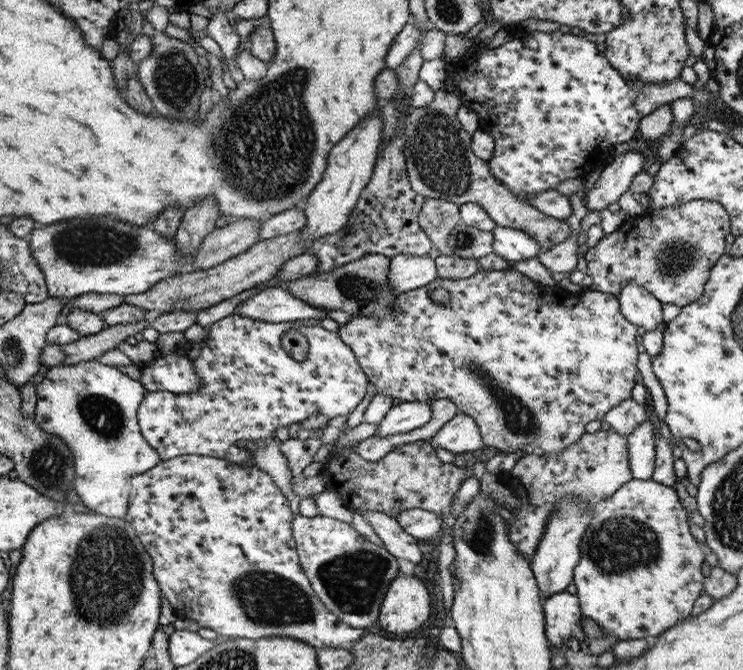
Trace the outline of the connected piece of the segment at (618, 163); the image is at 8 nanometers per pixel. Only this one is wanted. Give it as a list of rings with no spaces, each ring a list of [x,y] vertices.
[[[630,148],[625,154],[616,155],[601,172],[594,188],[584,196],[584,206],[591,210],[604,210],[610,203],[618,202],[620,196],[630,189],[636,174],[642,172],[649,153]]]

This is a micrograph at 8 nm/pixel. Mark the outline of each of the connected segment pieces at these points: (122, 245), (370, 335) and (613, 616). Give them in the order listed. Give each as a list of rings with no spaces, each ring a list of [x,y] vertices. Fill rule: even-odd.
[[[154,216],[152,222],[140,228],[126,226],[126,222],[116,222],[114,218],[96,218],[88,220],[88,224],[82,219],[74,222],[58,222],[58,226],[34,228],[28,238],[30,250],[34,252],[34,260],[38,262],[42,274],[45,275],[49,296],[58,296],[66,300],[88,293],[118,294],[125,297],[146,292],[162,279],[189,271],[194,264],[194,254],[190,256],[178,254],[176,234],[164,238],[158,230],[154,230],[153,222],[156,218]]]
[[[481,268],[476,274],[468,278],[454,280],[438,277],[426,286],[399,294],[396,298],[396,306],[392,308],[394,309],[392,316],[376,318],[376,316],[352,315],[348,322],[341,325],[337,333],[342,338],[342,342],[346,342],[350,346],[360,368],[364,370],[369,382],[374,384],[379,394],[384,394],[386,397],[401,402],[429,403],[431,400],[434,401],[434,398],[449,398],[451,402],[456,404],[461,413],[470,416],[477,423],[484,446],[494,446],[500,453],[506,452],[506,454],[517,450],[520,450],[524,455],[559,454],[560,451],[564,451],[566,447],[578,441],[585,434],[588,423],[603,419],[610,410],[614,409],[614,406],[618,406],[620,402],[631,398],[632,389],[640,378],[636,363],[641,347],[637,335],[638,326],[634,326],[632,322],[628,322],[622,316],[619,300],[613,294],[589,289],[573,294],[562,289],[560,312],[552,310],[554,308],[552,300],[554,300],[554,306],[558,306],[558,296],[554,292],[554,287],[538,284],[513,268],[504,270]],[[436,288],[445,288],[450,292],[450,302],[447,304],[434,302],[431,294]]]
[[[633,478],[630,482],[623,484],[610,498],[601,503],[600,507],[596,508],[596,513],[590,519],[590,523],[582,536],[582,541],[580,541],[580,561],[574,567],[573,583],[577,587],[576,595],[579,598],[582,614],[586,618],[594,620],[608,634],[618,637],[620,641],[656,638],[678,621],[691,616],[694,602],[704,591],[703,580],[705,576],[701,570],[703,562],[704,546],[692,536],[688,525],[687,507],[681,502],[675,488],[660,484],[652,479],[638,480]]]

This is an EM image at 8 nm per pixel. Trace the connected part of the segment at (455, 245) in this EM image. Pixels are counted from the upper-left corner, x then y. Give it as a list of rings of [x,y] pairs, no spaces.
[[[460,222],[452,229],[448,246],[454,255],[479,259],[493,252],[493,234]]]

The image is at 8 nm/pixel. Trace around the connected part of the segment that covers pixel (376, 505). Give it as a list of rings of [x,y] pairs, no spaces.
[[[424,440],[402,444],[396,450],[386,454],[385,458],[374,463],[360,459],[355,454],[356,447],[358,447],[358,444],[350,446],[350,448],[344,448],[344,452],[340,452],[341,454],[328,456],[324,462],[324,470],[320,473],[322,481],[326,485],[326,490],[336,491],[342,503],[352,512],[356,509],[374,509],[384,512],[390,515],[390,517],[398,518],[398,513],[404,510],[422,507],[422,510],[429,510],[438,515],[442,514],[442,512],[444,514],[452,514],[452,500],[456,492],[460,490],[467,478],[473,477],[472,470],[465,469],[462,462],[443,464],[437,458],[434,448]]]

